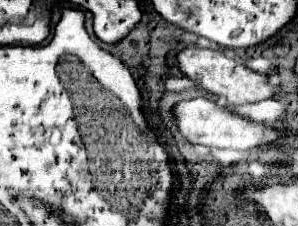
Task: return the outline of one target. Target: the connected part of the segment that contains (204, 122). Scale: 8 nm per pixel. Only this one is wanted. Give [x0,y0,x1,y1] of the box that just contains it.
[175,98,281,150]

